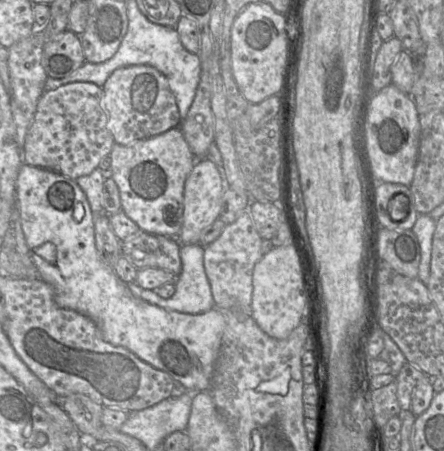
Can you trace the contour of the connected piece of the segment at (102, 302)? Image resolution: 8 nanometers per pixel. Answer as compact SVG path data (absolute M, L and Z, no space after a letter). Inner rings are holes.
M22 163L16 180L16 204L38 277L52 286L54 300L59 307L89 317L99 327L106 342L128 349L142 361L168 373L187 390L209 389L225 329L225 318L219 309L214 307L201 314L185 314L166 310L135 297L115 270L101 259L95 243L94 214L86 194L75 180L49 169ZM46 242L51 242L56 248L55 261L46 261L39 255L39 249Z

